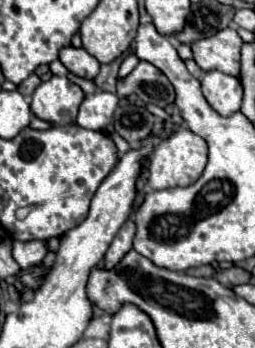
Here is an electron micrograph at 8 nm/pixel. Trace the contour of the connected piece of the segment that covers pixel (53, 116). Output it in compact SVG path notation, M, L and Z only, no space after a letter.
M51 77L41 83L31 99L31 111L49 123L73 123L83 101L83 91L65 77Z

